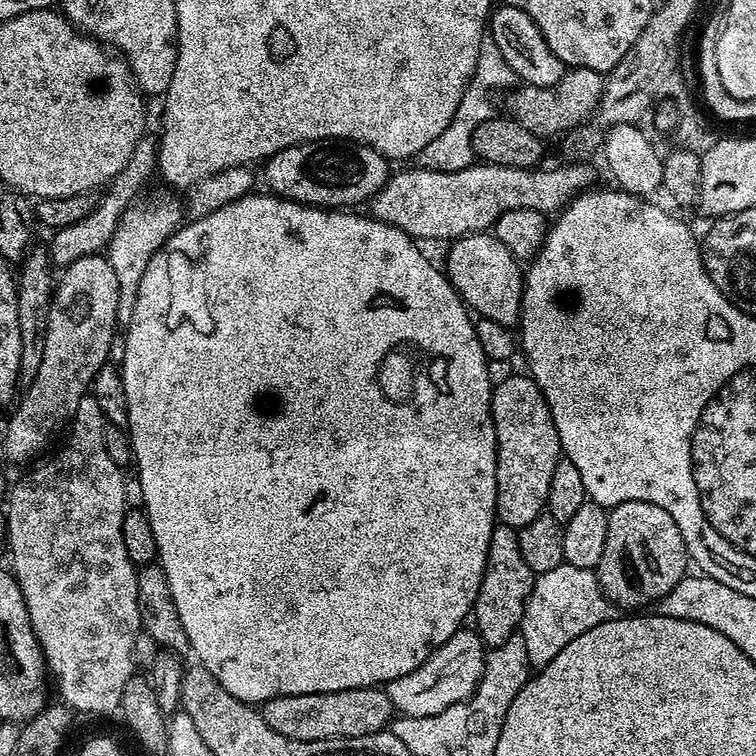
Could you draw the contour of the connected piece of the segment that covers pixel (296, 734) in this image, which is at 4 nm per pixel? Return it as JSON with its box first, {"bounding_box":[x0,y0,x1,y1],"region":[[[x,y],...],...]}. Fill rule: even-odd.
{"bounding_box":[262,687,394,742],"region":[[[383,687],[355,688],[318,694],[290,694],[268,700],[262,705],[266,726],[282,738],[294,738],[302,742],[329,740],[345,736],[358,738],[362,734],[383,732],[393,723],[394,709]]]}

